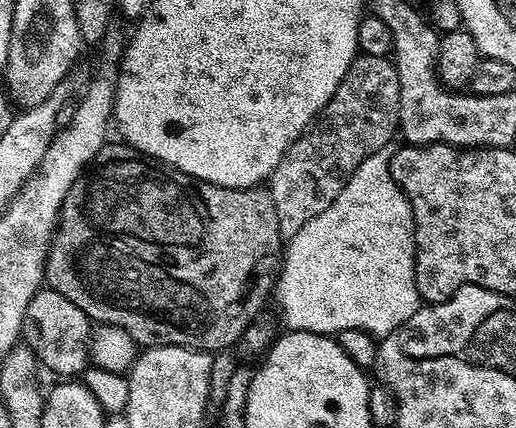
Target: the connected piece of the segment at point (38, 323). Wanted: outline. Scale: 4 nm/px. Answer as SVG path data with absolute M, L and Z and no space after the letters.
M43 288L34 293L28 304L28 312L22 321L22 338L33 350L39 363L54 374L78 376L92 362L92 323L90 318L72 300L64 300L60 292Z

